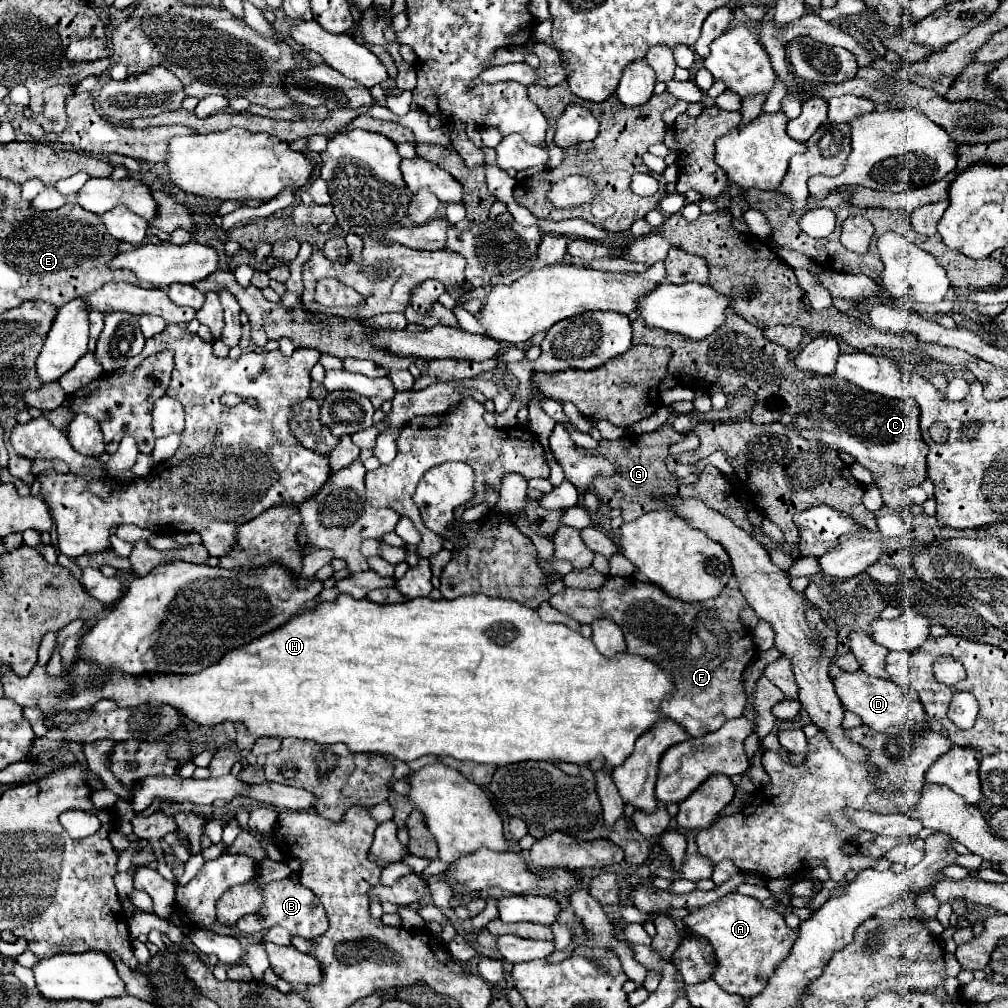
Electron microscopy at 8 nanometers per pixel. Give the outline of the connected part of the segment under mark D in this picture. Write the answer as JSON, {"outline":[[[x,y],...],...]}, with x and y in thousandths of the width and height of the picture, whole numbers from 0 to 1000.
{"outline":[[[851,664],[847,668],[833,666],[833,670],[827,672],[825,678],[827,678],[827,684],[829,684],[837,703],[849,707],[855,713],[855,717],[865,721],[867,725],[877,725],[877,723],[881,723],[883,719],[889,719],[889,717],[893,717],[893,719],[905,717],[905,721],[909,725],[915,725],[917,721],[921,721],[919,705],[917,705],[911,689],[909,689],[909,686],[905,686],[905,684],[893,682],[887,676],[869,674],[861,668],[857,668],[855,664]]]}

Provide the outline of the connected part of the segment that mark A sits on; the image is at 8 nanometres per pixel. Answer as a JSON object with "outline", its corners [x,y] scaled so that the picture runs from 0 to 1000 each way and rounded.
{"outline":[[[724,886],[700,900],[687,902],[679,914],[685,926],[700,930],[706,936],[710,947],[708,973],[720,985],[730,985],[740,991],[750,989],[758,981],[766,961],[782,949],[784,939],[792,932],[792,924],[784,922],[772,904],[760,902],[752,892],[734,886]]]}

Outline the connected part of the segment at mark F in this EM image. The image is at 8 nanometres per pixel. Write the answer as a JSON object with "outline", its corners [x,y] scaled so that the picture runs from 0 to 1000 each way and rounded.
{"outline":[[[629,570],[603,572],[601,578],[589,586],[562,582],[558,588],[548,590],[546,600],[577,620],[585,620],[595,612],[603,612],[615,620],[621,630],[623,648],[635,650],[667,670],[669,686],[657,693],[655,705],[687,731],[706,727],[722,713],[738,707],[740,688],[736,668],[748,654],[750,642],[746,630],[732,614],[734,604],[740,600],[732,584],[720,582],[712,592],[698,598],[679,598],[661,590],[661,586],[657,594],[653,580],[639,578]]]}

